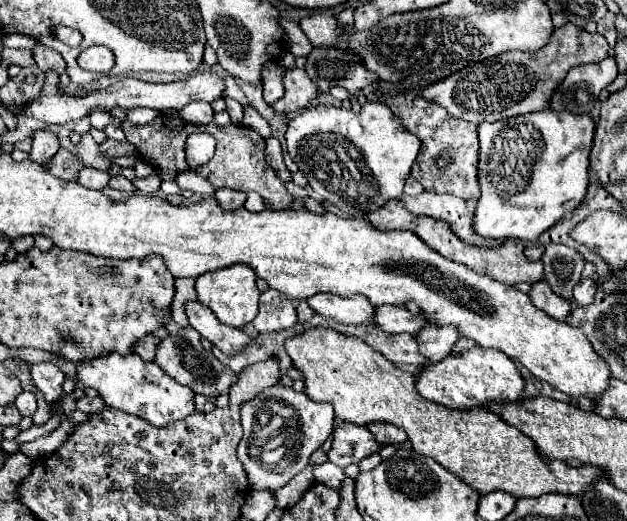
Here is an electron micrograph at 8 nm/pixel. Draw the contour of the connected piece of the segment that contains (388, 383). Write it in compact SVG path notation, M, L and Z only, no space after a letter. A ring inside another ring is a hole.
M315 326L311 330L305 330L303 334L297 334L295 338L285 340L285 350L289 358L293 360L293 368L301 372L301 378L305 382L303 392L315 400L315 402L329 402L335 410L335 416L347 422L355 424L371 424L371 422L391 422L395 426L405 428L413 450L433 458L443 468L459 476L467 486L477 490L479 494L505 490L513 494L515 498L523 496L537 496L547 492L559 492L559 494L579 494L583 486L589 486L597 478L603 478L603 472L597 470L591 464L583 466L569 466L563 460L551 460L537 452L531 438L503 422L497 414L491 414L485 408L473 408L473 410L455 410L447 406L439 406L431 400L419 398L415 394L415 376L409 372L403 372L393 362L389 362L383 354L373 350L369 344L365 344L361 338L347 336L343 332L337 332L333 328Z

